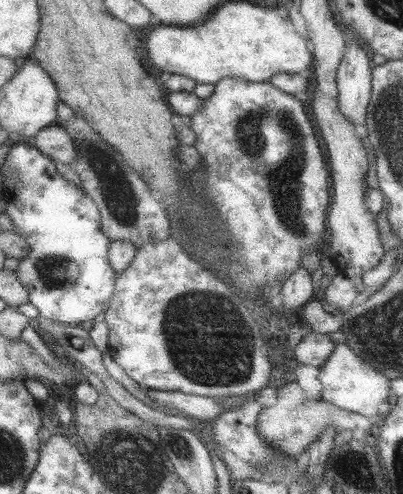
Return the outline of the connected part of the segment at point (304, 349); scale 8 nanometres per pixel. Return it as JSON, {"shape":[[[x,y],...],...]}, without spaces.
{"shape":[[[317,332],[305,334],[292,350],[294,358],[301,364],[319,368],[333,350],[334,343],[331,339],[329,334]]]}

